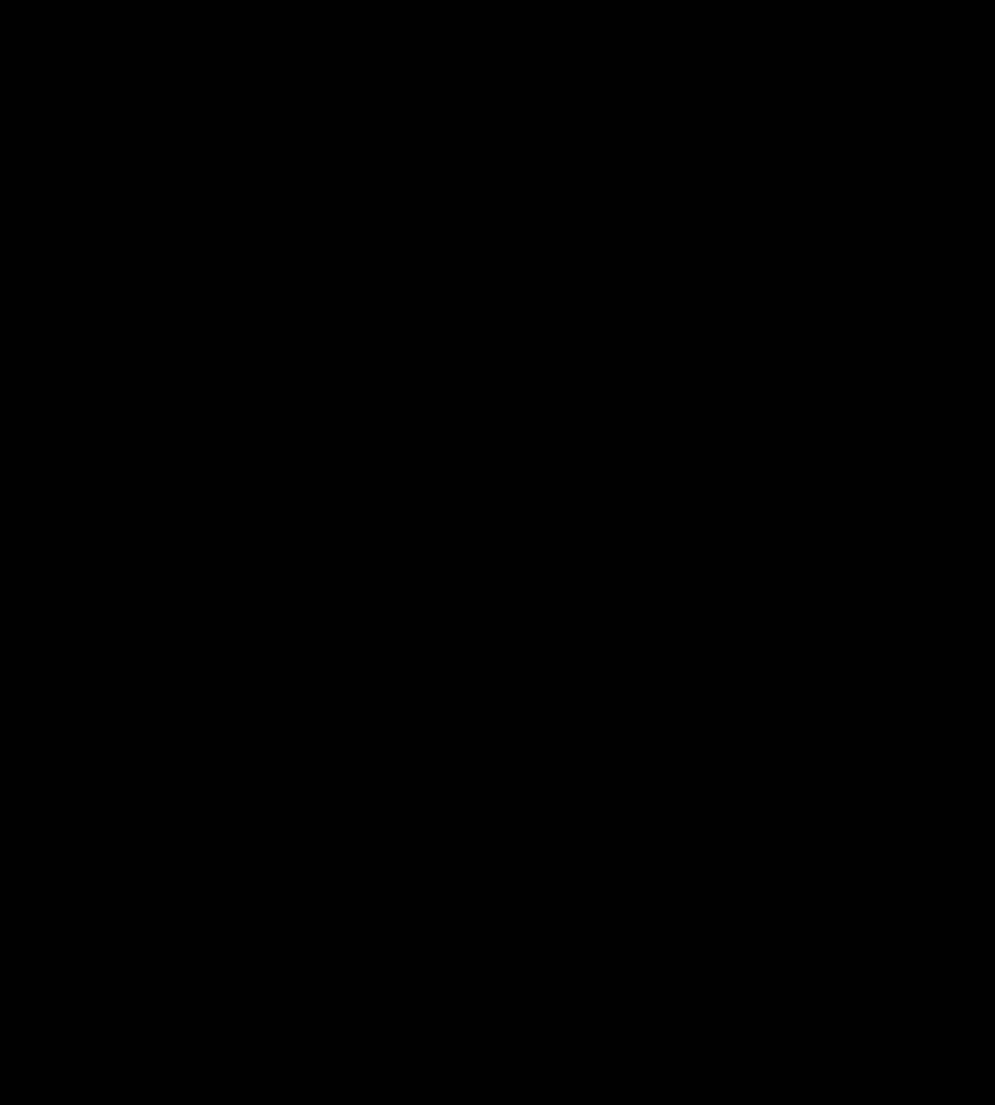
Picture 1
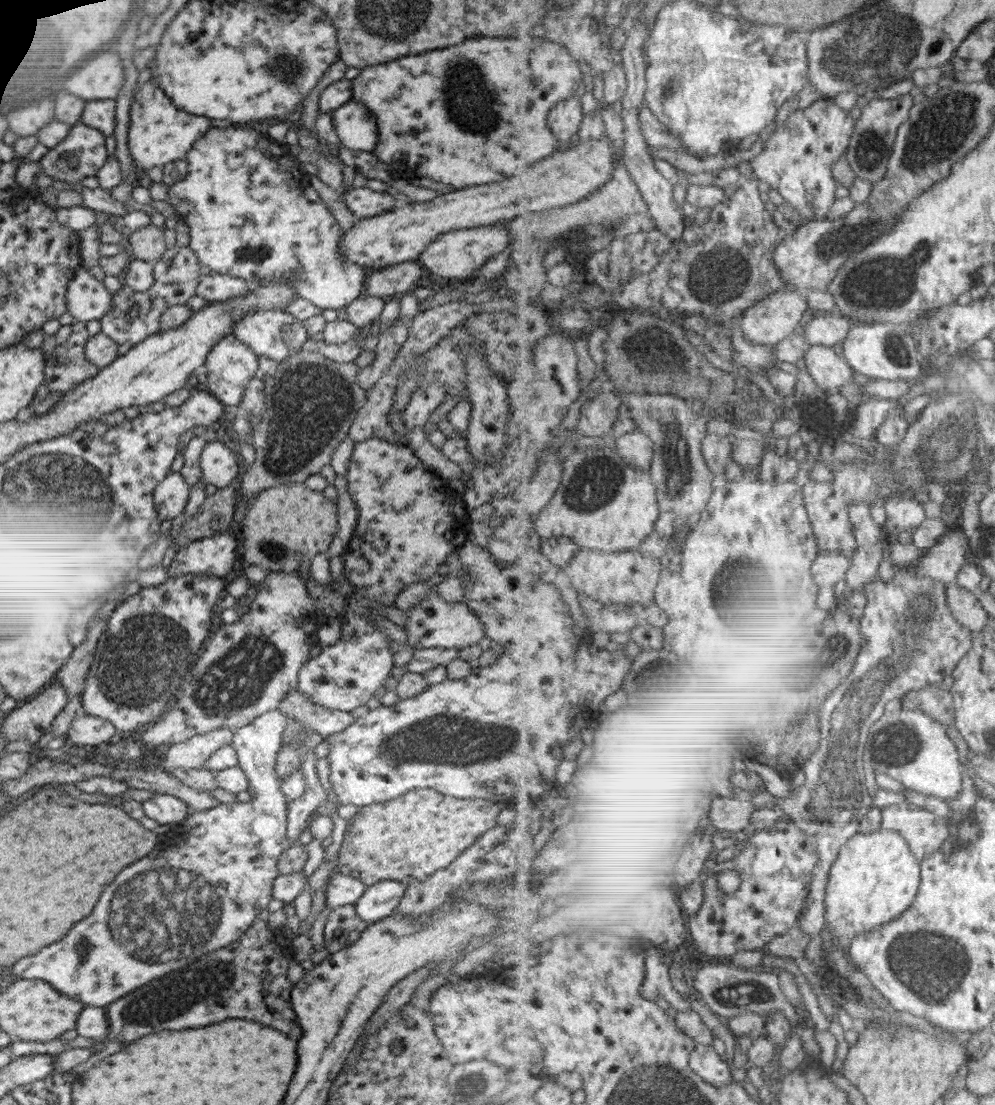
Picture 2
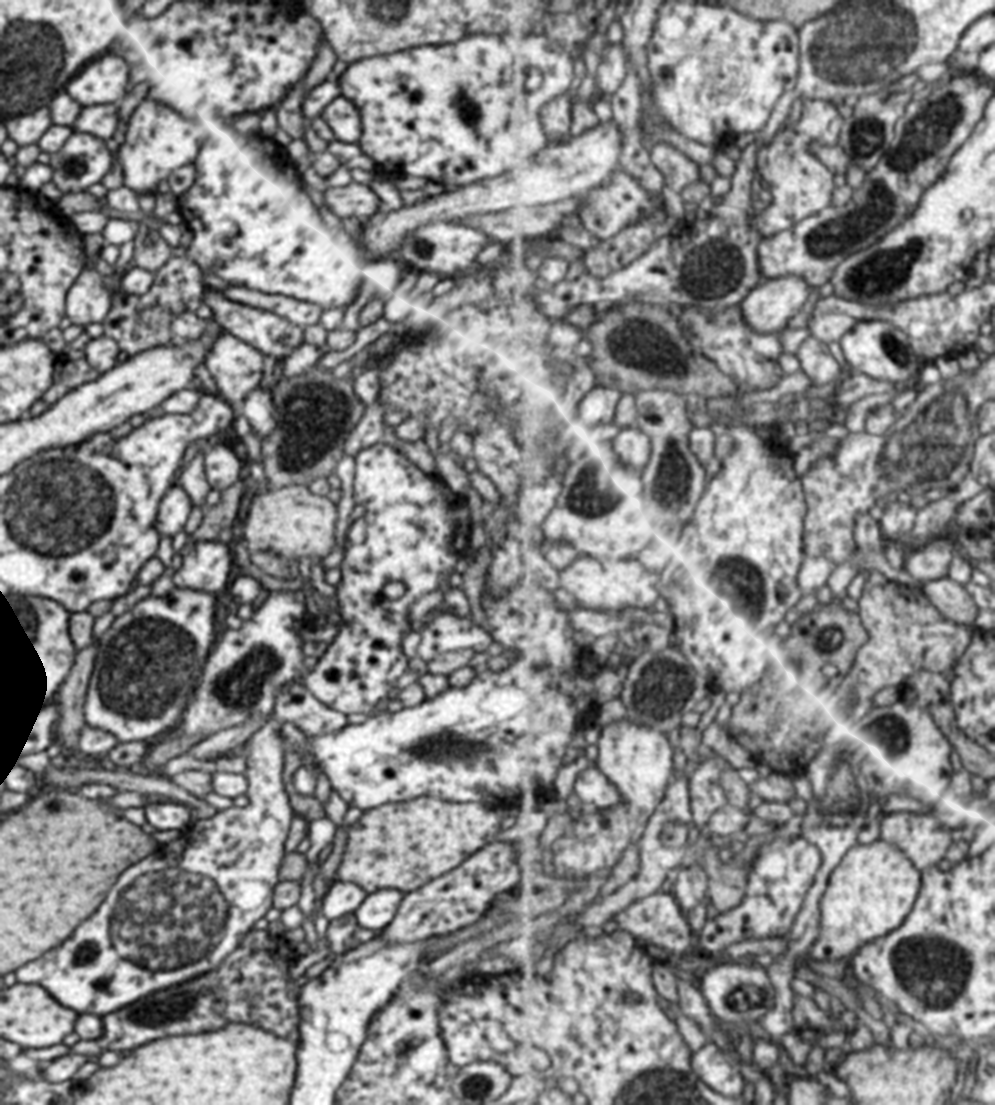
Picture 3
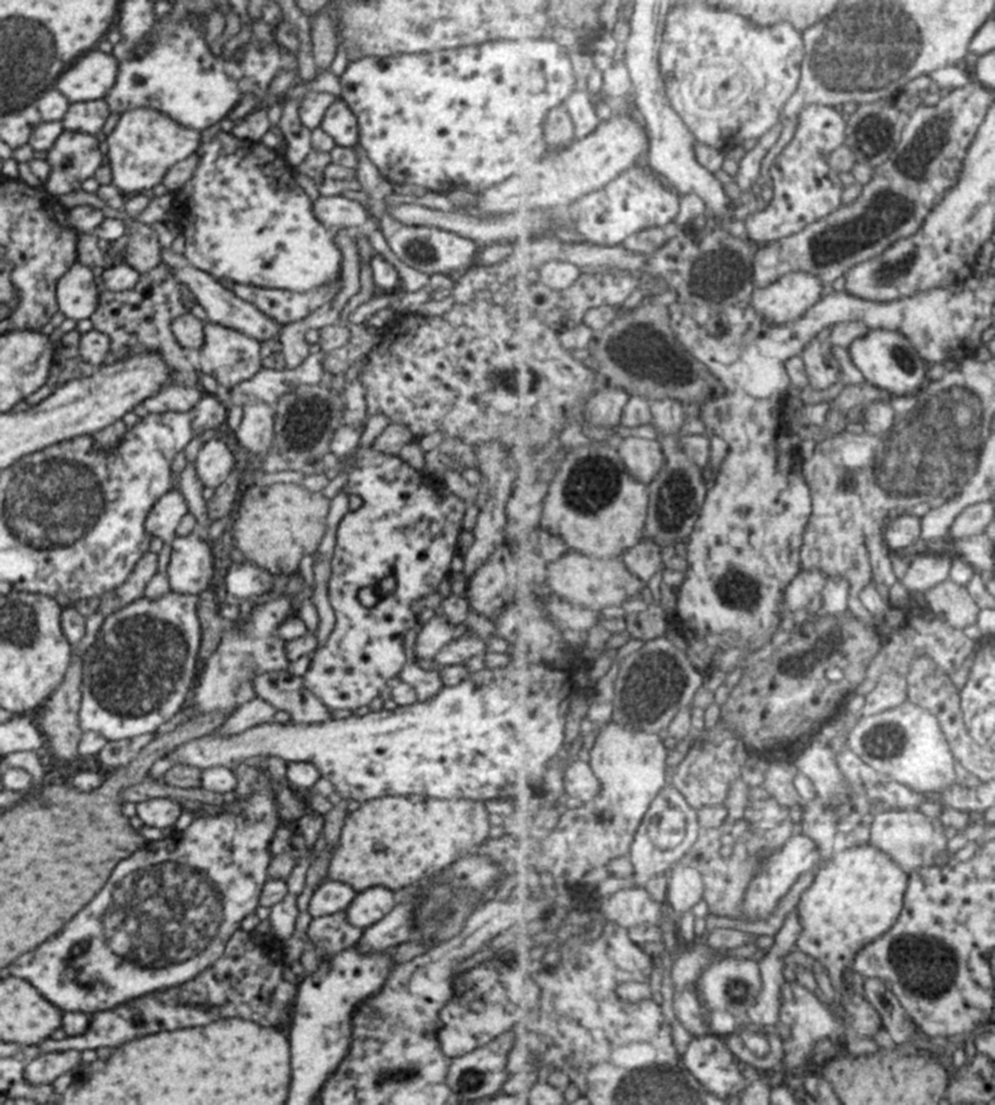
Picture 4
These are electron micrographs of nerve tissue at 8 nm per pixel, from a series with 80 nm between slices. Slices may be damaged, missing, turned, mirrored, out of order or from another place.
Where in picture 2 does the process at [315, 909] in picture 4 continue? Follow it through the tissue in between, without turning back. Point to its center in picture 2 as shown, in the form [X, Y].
[342, 890]

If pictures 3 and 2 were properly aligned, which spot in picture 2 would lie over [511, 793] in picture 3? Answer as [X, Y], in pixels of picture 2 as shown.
[506, 788]

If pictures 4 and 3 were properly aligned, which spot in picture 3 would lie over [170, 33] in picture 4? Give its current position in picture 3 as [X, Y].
[165, 28]

